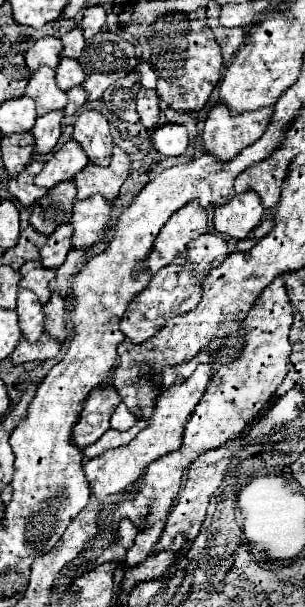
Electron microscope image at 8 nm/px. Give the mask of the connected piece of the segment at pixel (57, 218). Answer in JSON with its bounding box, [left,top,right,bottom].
[29,182,77,234]

